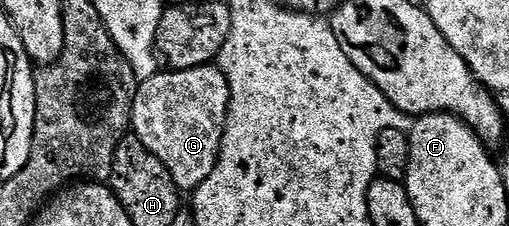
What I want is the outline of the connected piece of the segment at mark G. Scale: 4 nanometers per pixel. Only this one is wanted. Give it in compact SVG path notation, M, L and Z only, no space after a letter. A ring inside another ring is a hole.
M215 63L203 64L190 70L161 70L148 80L139 81L132 107L131 131L170 170L170 178L174 178L177 188L185 193L195 192L210 173L220 157L220 147L224 131L228 125L228 111L230 110L230 86L226 74Z

